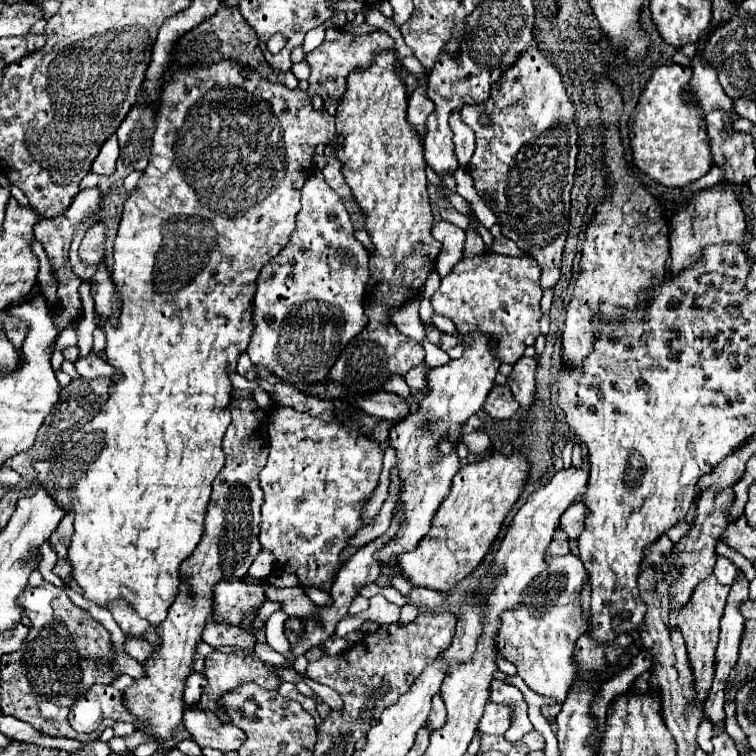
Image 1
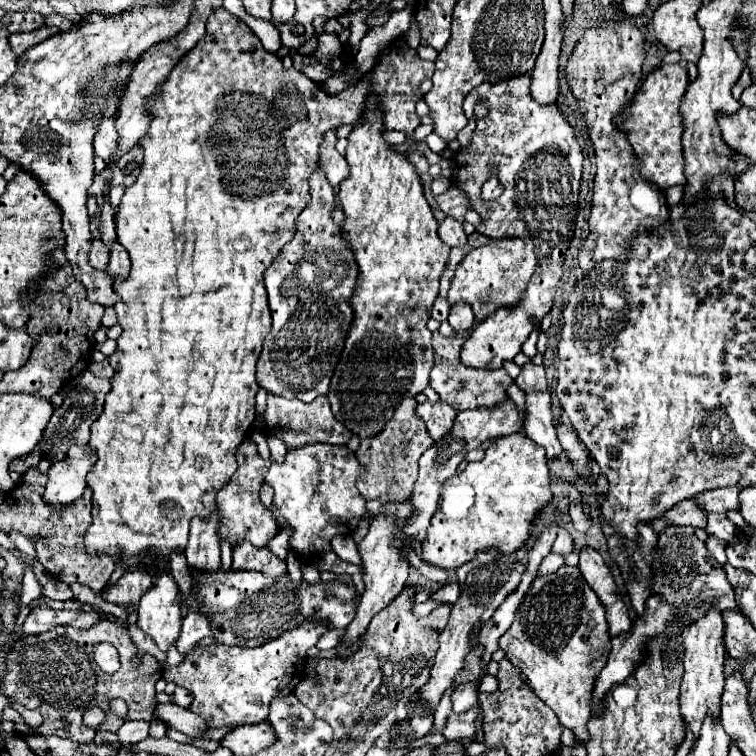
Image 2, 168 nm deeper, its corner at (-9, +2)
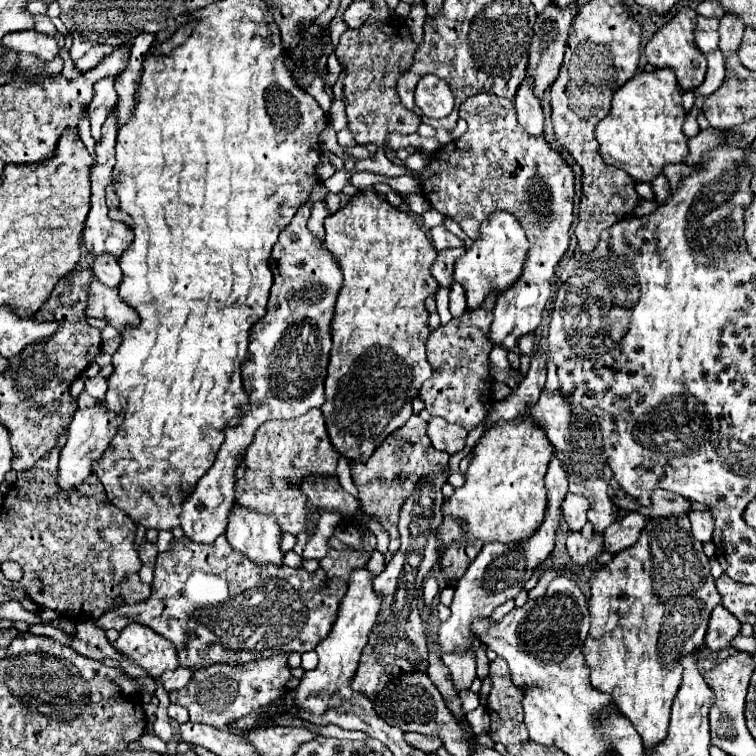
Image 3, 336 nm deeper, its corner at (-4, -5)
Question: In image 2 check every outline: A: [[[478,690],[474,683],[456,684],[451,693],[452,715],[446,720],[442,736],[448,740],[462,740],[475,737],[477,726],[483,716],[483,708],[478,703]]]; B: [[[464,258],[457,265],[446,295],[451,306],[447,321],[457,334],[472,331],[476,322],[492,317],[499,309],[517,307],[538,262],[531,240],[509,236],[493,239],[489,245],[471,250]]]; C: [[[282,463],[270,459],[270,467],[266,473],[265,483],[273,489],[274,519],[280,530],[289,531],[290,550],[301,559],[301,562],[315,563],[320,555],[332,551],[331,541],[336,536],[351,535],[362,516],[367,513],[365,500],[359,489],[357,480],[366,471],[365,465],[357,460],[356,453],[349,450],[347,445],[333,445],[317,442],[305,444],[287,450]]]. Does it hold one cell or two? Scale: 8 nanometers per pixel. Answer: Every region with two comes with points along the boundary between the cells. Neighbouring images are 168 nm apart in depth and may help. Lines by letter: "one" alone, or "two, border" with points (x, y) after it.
A: two, border (477, 703), (467, 711), (452, 714)
B: two, border (451, 306), (459, 301), (465, 302), (471, 308), (476, 321)
C: one

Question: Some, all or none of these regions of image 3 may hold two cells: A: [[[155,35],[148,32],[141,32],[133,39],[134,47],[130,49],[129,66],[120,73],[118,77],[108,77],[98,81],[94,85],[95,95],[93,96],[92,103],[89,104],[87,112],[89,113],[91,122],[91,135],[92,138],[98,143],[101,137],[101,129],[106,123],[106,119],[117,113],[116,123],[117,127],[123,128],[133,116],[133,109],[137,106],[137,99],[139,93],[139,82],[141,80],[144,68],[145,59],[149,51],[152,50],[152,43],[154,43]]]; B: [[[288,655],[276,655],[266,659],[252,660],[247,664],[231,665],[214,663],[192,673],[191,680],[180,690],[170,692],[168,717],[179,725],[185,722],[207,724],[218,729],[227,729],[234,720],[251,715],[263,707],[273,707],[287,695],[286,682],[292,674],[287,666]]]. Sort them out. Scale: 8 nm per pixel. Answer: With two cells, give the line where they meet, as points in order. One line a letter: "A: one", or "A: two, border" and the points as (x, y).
A: two, border (118, 77), (114, 83), (118, 99), (115, 107), (116, 111)
B: two, border (171, 703), (182, 705), (188, 712), (189, 720)

